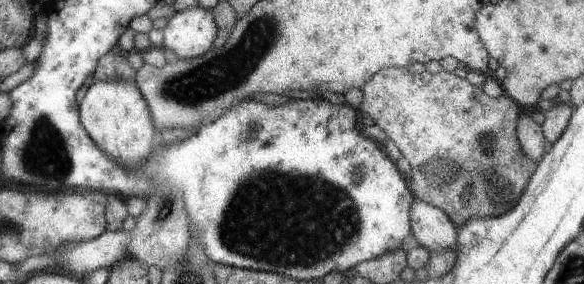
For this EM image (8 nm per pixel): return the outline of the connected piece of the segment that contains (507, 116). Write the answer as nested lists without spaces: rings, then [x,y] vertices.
[[[407,68],[381,69],[361,90],[360,115],[370,116],[413,168],[408,189],[414,198],[443,209],[456,227],[469,219],[502,215],[517,204],[538,163],[531,161],[519,144],[517,123],[523,110],[510,95],[491,98],[481,86],[471,85],[462,72],[413,75]]]

